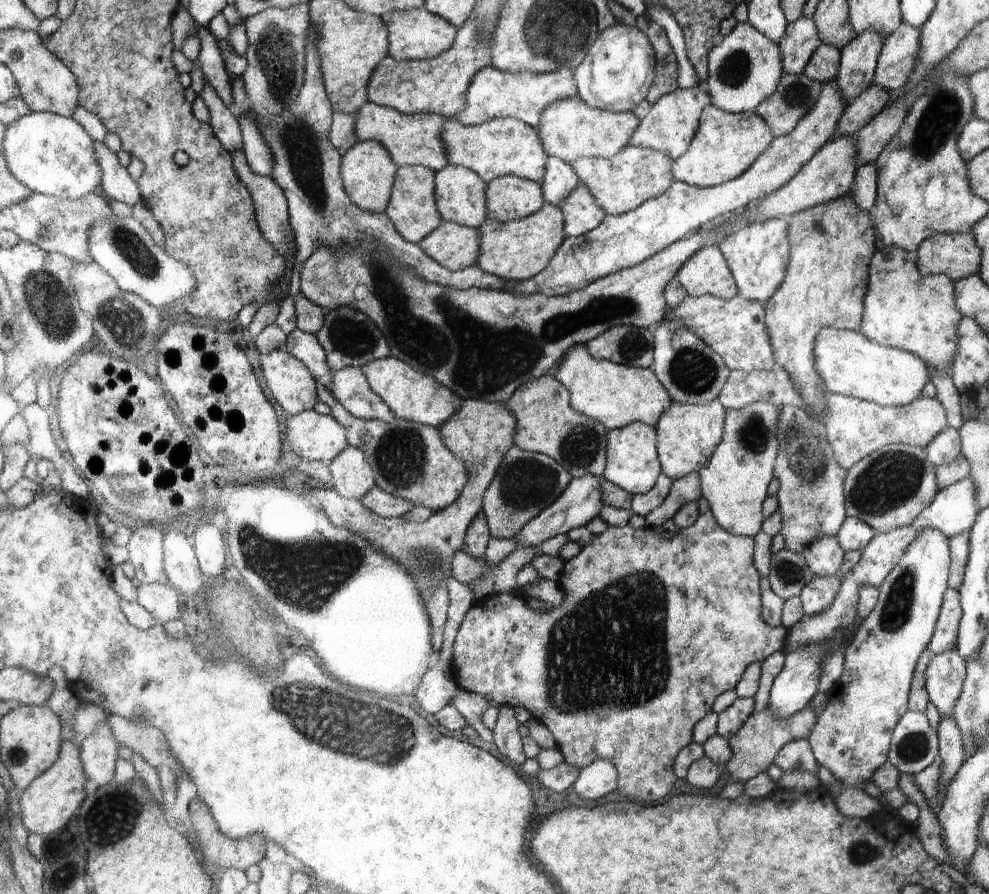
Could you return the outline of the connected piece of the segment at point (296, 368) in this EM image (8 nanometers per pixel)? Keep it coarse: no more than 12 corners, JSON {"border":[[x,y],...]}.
{"border":[[285,346],[260,357],[287,416],[319,401],[314,374]]}

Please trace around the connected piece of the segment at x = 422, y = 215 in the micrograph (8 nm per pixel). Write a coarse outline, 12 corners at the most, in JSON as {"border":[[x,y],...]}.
{"border":[[401,166],[385,213],[412,243],[443,223],[435,172]]}

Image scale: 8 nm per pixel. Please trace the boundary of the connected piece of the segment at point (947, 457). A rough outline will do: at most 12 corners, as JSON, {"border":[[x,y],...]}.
{"border":[[948,426],[925,448],[935,466],[963,456],[958,427]]}

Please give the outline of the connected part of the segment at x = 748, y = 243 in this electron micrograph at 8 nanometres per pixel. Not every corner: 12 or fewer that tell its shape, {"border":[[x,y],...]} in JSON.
{"border":[[786,218],[718,245],[741,297],[766,304],[790,262]]}

